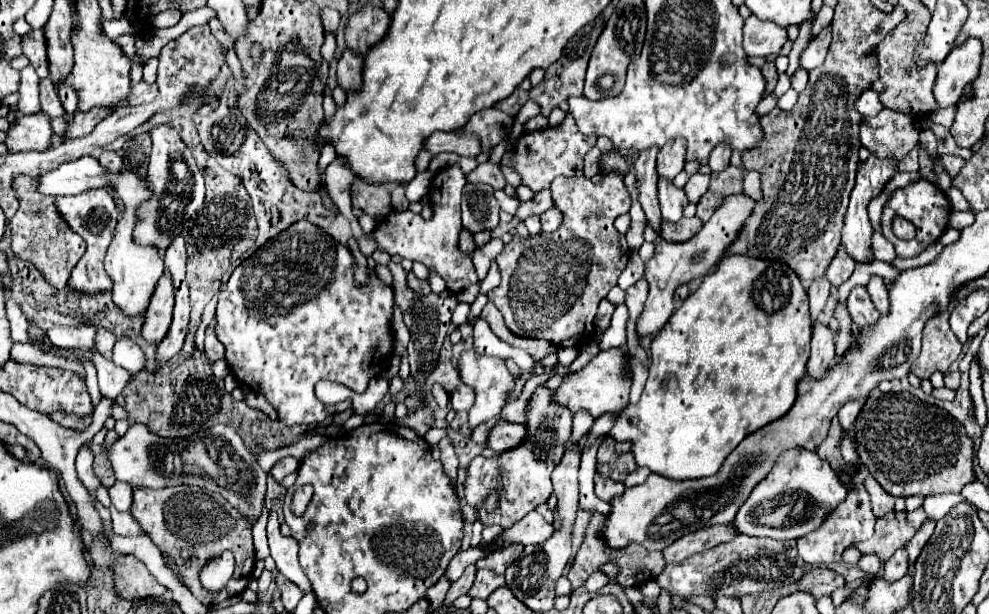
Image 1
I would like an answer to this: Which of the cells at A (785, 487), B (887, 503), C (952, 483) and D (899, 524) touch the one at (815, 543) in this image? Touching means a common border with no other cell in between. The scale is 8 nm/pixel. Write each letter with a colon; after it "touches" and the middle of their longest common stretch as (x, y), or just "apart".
A: touches (825, 517)
B: touches (869, 497)
C: touches (866, 468)
D: touches (870, 536)

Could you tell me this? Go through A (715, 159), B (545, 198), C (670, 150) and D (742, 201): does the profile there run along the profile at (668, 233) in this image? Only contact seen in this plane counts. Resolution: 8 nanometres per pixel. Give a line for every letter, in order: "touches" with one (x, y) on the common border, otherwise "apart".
A: apart
B: apart
C: apart
D: touches (687, 239)

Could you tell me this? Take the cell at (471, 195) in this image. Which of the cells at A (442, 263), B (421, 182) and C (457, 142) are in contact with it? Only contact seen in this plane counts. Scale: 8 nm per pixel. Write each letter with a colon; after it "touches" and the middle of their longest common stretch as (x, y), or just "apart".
A: touches (461, 205)
B: apart
C: apart

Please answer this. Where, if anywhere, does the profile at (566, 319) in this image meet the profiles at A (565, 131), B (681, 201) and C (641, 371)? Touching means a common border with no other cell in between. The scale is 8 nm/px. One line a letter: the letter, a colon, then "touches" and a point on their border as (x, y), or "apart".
A: touches (564, 176)
B: apart
C: apart

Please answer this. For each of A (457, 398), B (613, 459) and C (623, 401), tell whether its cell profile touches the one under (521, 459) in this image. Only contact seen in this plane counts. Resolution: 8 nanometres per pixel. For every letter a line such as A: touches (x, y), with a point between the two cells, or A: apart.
A: apart
B: apart
C: touches (561, 404)

